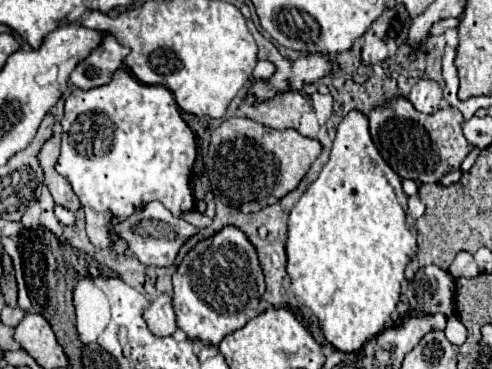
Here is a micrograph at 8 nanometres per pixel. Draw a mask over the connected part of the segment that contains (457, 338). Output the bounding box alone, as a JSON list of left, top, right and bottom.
[445,316,467,346]

